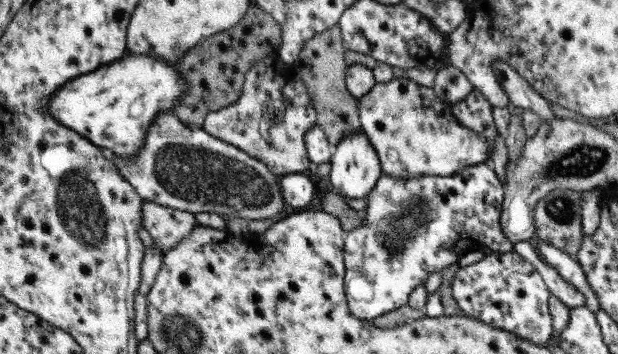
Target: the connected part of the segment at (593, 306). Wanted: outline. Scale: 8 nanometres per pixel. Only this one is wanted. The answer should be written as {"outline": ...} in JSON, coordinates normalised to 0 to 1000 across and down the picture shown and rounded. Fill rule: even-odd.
{"outline":[[[871,669],[864,675],[864,689],[871,701],[877,734],[883,740],[893,760],[898,760],[900,771],[906,777],[906,785],[919,799],[935,828],[945,833],[945,864],[948,864],[960,887],[971,876],[971,859],[964,847],[964,831],[955,822],[955,811],[950,805],[945,766],[932,740],[932,732],[909,715],[906,703],[880,686]]]}

